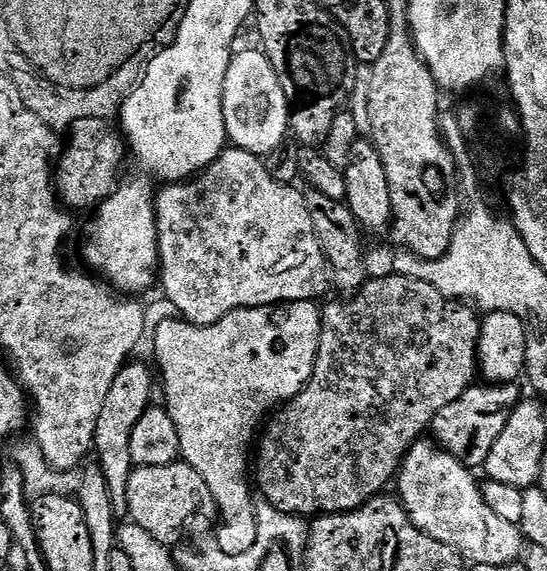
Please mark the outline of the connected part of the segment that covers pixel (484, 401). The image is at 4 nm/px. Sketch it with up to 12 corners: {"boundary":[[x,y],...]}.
{"boundary":[[471,385],[432,424],[471,469],[487,462],[518,385]]}

